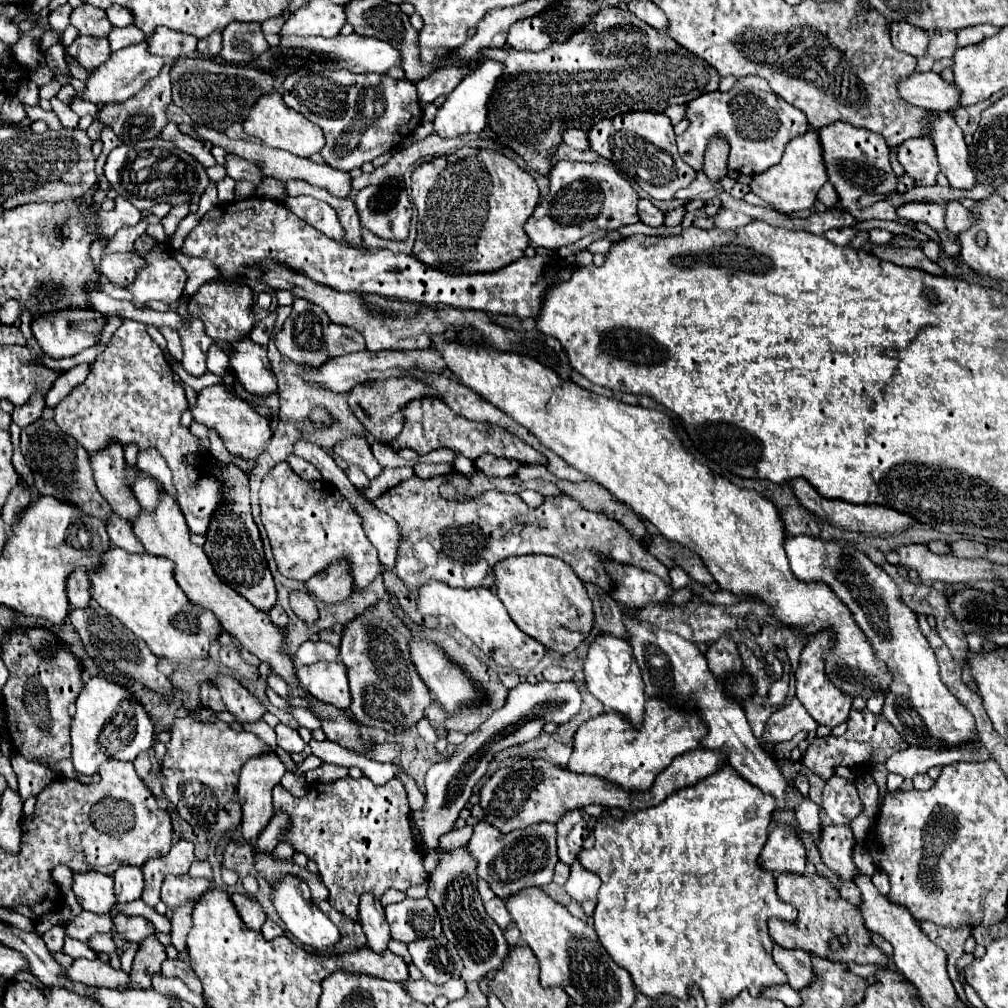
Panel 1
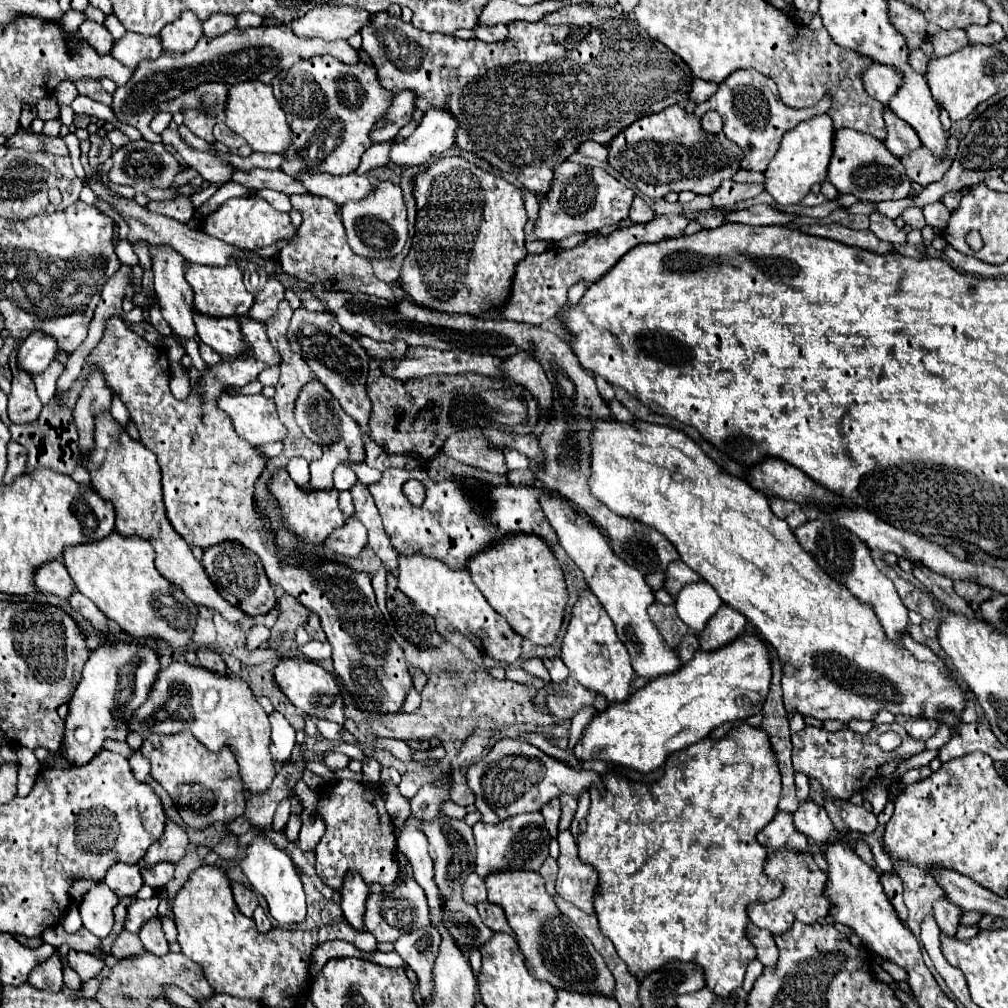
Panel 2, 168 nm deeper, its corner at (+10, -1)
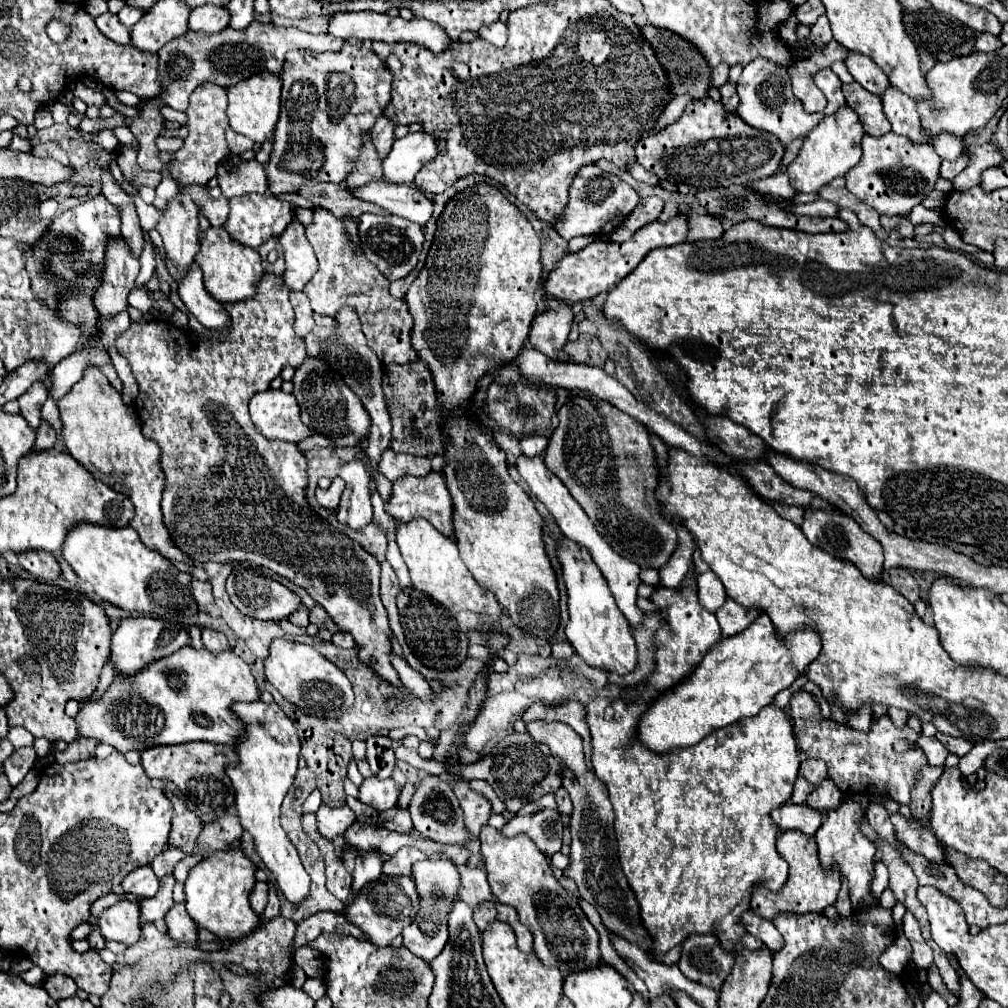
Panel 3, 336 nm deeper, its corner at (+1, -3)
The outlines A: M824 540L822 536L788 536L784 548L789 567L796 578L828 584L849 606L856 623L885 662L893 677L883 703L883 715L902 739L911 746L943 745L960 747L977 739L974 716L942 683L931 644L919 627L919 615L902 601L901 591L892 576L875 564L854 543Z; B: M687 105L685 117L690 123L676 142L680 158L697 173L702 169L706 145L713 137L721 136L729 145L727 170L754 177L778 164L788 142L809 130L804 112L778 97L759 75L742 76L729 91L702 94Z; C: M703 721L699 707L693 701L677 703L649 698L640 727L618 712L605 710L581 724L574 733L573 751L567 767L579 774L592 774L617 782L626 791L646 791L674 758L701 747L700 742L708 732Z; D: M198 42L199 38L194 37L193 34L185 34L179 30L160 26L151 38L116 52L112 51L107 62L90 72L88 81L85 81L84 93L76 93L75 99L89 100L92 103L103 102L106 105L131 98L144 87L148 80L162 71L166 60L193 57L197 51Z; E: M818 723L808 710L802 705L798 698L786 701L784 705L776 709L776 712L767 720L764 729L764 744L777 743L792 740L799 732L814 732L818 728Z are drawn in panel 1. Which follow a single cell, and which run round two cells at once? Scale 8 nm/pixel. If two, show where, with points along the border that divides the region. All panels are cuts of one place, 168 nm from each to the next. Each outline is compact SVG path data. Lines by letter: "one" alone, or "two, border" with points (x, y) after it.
A: one
B: one
C: one
D: two, border (147, 39), (148, 49), (165, 60)
E: one

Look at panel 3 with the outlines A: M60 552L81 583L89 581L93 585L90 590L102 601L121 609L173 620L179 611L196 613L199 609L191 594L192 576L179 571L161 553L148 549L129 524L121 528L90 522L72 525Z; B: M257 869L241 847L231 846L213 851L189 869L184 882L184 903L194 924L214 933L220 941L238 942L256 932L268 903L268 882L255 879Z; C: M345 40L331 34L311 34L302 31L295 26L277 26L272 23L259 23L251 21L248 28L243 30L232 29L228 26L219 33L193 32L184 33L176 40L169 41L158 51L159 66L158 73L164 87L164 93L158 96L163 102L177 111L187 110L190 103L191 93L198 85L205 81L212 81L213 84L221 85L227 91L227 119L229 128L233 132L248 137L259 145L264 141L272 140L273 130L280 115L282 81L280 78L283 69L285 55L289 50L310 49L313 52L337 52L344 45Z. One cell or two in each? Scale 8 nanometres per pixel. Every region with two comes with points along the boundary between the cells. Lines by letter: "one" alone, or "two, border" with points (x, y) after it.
A: one
B: two, border (256, 880), (249, 894), (249, 903), (251, 908), (261, 918)
C: two, border (279, 76), (270, 71), (259, 71), (243, 80), (230, 84), (226, 88)

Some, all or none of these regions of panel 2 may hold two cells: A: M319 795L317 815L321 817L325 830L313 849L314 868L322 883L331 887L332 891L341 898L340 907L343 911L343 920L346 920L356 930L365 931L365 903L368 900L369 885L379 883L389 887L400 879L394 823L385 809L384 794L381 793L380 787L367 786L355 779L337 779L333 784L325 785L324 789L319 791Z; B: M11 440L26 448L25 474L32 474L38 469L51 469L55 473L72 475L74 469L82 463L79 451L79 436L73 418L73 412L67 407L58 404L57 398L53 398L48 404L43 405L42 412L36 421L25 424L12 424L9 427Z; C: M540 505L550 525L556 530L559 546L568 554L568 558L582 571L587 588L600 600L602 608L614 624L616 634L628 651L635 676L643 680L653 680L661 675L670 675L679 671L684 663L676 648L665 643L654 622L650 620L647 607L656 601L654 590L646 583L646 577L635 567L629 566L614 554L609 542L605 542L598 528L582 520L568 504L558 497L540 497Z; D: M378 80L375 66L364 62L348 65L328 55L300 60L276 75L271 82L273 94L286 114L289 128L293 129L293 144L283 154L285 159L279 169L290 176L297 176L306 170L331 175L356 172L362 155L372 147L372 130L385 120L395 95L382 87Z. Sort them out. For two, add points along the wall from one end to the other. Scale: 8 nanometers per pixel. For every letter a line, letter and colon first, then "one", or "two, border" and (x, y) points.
A: two, border (368, 885), (355, 871), (348, 872), (343, 877), (342, 885), (337, 894)
B: one
C: one
D: one

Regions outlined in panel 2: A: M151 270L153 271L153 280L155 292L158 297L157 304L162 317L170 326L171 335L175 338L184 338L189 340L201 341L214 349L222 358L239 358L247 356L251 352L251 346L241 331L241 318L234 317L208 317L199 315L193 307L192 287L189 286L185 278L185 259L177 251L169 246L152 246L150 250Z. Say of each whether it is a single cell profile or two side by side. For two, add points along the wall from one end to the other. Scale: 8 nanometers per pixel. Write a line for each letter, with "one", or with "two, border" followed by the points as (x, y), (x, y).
A: two, border (194, 311), (193, 320), (198, 339)

